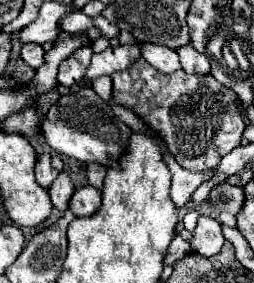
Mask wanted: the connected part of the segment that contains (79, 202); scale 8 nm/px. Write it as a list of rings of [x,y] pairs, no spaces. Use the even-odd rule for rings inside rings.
[[[81,186],[73,192],[71,202],[69,202],[69,210],[75,212],[77,216],[87,216],[91,212],[95,212],[95,208],[99,208],[99,190],[91,188],[91,186]]]

